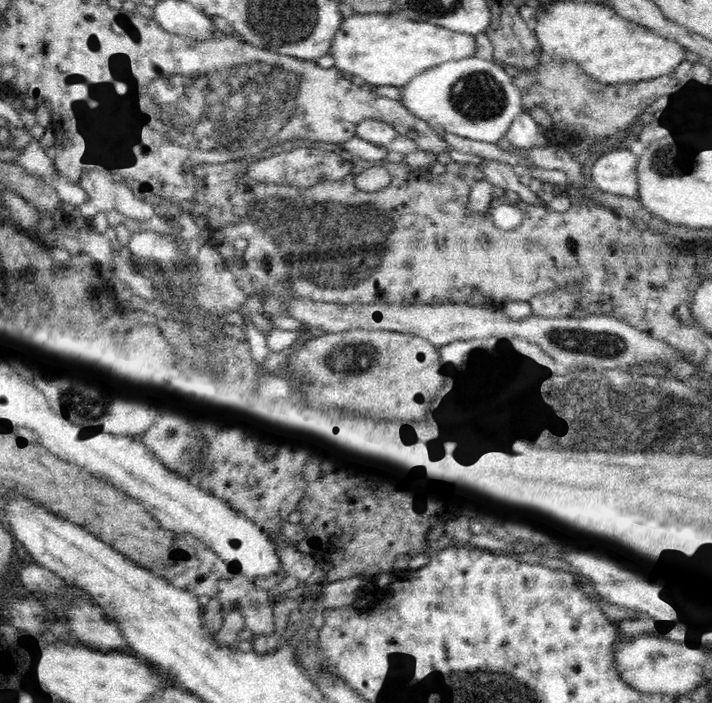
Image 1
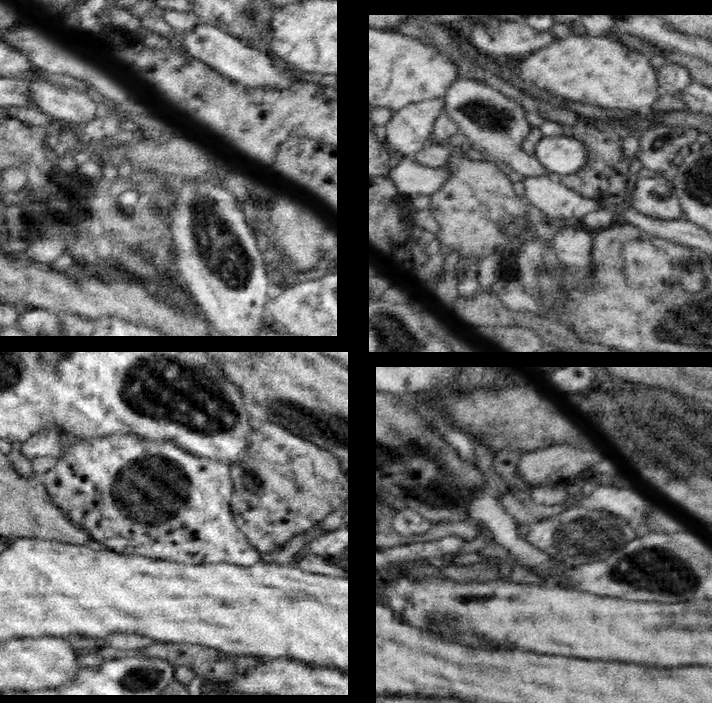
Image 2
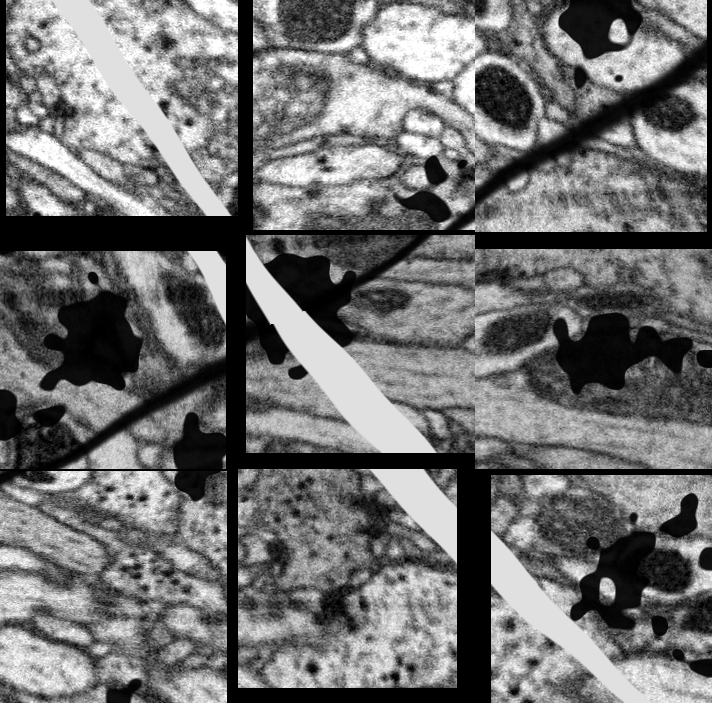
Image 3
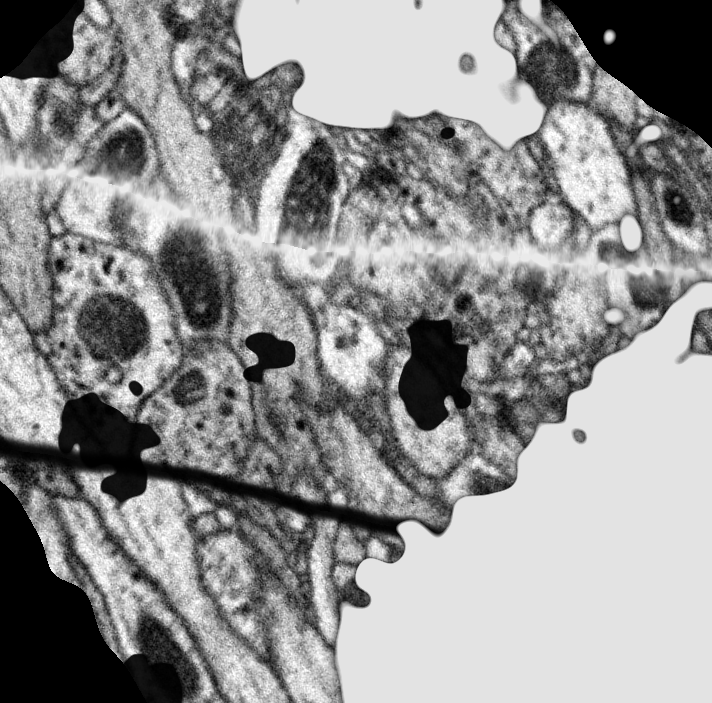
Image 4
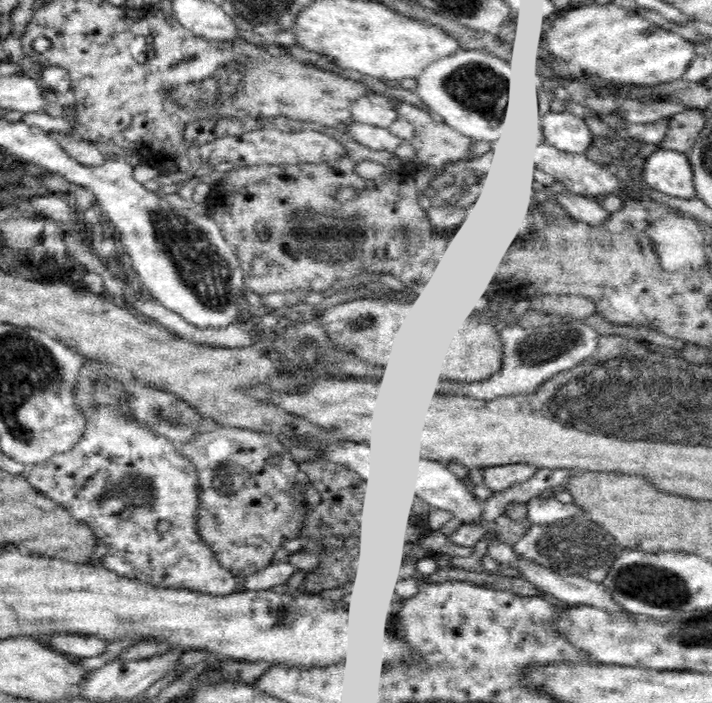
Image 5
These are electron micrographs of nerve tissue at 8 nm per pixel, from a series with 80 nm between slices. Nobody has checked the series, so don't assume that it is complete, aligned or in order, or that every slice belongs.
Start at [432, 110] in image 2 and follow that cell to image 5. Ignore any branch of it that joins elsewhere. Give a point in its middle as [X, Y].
[379, 110]

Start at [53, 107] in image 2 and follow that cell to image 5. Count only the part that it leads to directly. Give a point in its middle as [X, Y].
[89, 155]

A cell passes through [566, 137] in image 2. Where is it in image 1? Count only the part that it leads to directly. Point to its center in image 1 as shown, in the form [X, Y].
[524, 132]

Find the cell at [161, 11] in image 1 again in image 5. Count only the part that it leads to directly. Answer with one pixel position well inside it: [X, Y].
[206, 19]

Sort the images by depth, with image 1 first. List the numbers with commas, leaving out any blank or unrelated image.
1, 3, 5, 4, 2

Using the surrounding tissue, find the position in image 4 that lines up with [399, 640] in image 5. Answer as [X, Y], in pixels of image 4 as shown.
[183, 551]

